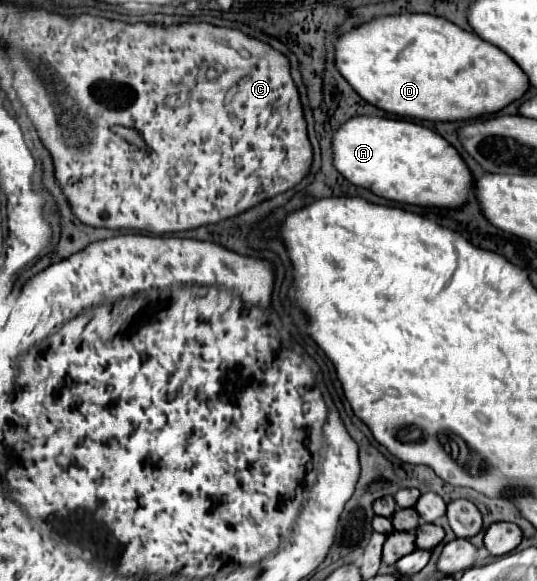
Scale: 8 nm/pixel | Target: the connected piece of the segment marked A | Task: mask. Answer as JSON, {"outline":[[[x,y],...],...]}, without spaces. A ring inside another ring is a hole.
{"outline":[[[351,118],[333,134],[333,162],[351,184],[403,204],[461,210],[475,196],[475,178],[461,154],[437,132],[409,120]]]}

